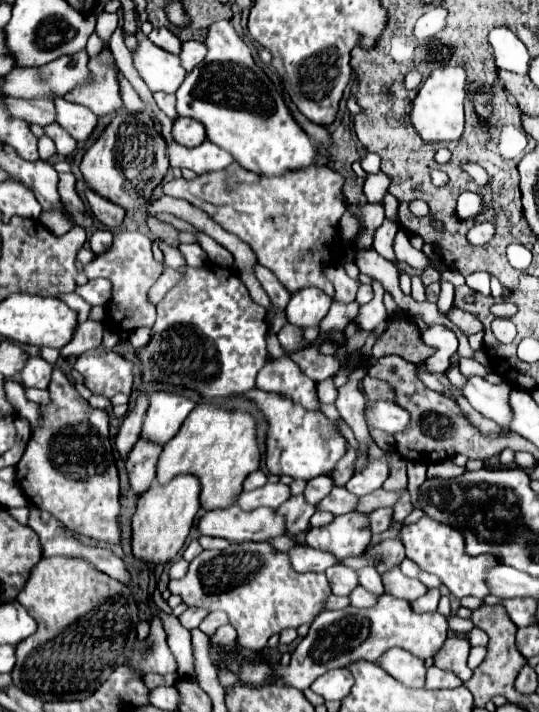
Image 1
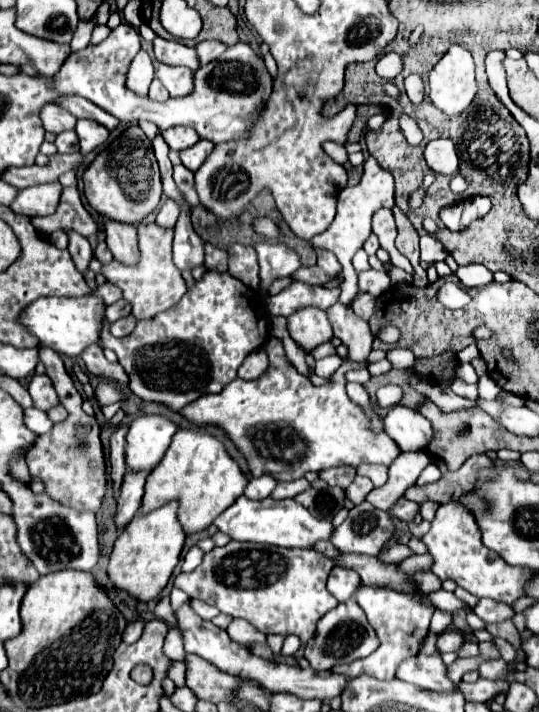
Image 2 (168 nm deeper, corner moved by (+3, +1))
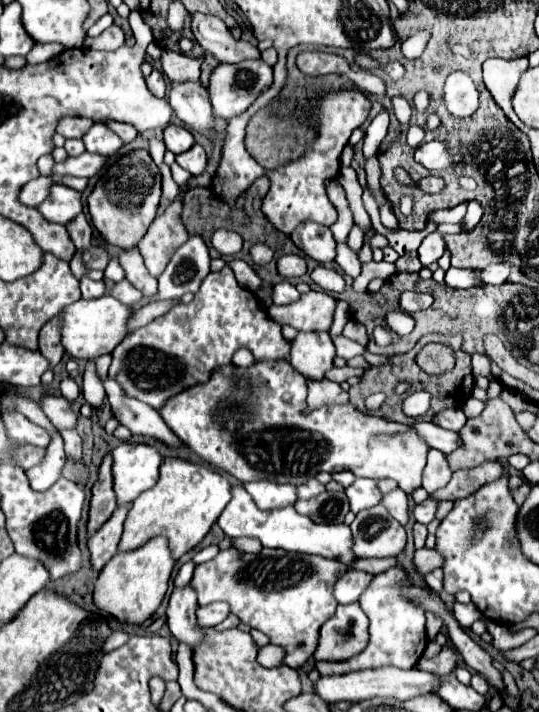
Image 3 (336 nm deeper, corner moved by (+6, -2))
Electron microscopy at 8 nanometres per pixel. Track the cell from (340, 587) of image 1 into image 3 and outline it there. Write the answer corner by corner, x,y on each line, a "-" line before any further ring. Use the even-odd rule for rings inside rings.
348,570
336,580
334,598
338,600
338,604
352,604
360,598
360,594
364,592
364,588
368,586
370,580
372,580
372,574

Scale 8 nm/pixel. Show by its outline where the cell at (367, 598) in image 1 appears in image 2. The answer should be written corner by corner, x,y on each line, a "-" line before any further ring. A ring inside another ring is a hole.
361,587
355,593
355,601
361,605
369,623
373,625
373,629
379,637
379,647
365,659
359,659
351,665
337,665
333,669
333,673
341,673
349,679
363,675
363,673
367,673
371,677
379,677
379,679
393,679
399,663
405,661
407,657
415,657
419,653
423,635
427,635
427,631
429,631
429,621
431,621
433,609
421,605
415,597
405,597
397,591
381,589
381,587

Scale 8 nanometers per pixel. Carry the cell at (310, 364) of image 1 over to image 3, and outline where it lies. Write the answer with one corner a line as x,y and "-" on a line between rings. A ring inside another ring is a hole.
344,366
344,368
330,368
324,376
328,380
334,380
334,382
344,382
348,380
350,376
362,376
364,370
362,368
350,368
350,366

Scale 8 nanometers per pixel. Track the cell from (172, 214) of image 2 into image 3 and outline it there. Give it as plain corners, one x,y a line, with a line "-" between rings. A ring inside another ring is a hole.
165,163
161,164
160,173
162,182
162,196
164,196
164,198
168,198
168,200
172,202
172,200
178,196
180,188
178,188
178,184
172,180
172,176
170,176
170,167
166,166

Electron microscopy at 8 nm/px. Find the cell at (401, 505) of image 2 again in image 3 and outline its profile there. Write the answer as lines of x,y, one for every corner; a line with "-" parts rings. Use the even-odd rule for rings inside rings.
432,498
424,500
422,504
416,504
416,506
414,506
414,512
412,512
414,520
420,522
420,524
432,522
432,520
434,520
434,514
436,514
436,506
438,506
438,502
432,500

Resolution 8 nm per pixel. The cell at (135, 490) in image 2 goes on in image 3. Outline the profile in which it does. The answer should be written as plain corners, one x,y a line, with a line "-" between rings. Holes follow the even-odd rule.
130,504
116,508
114,514
102,524
102,528
90,538
88,548
90,548
94,570
102,570
104,564
118,552
118,542
122,536
122,524
126,520
128,510
130,510

